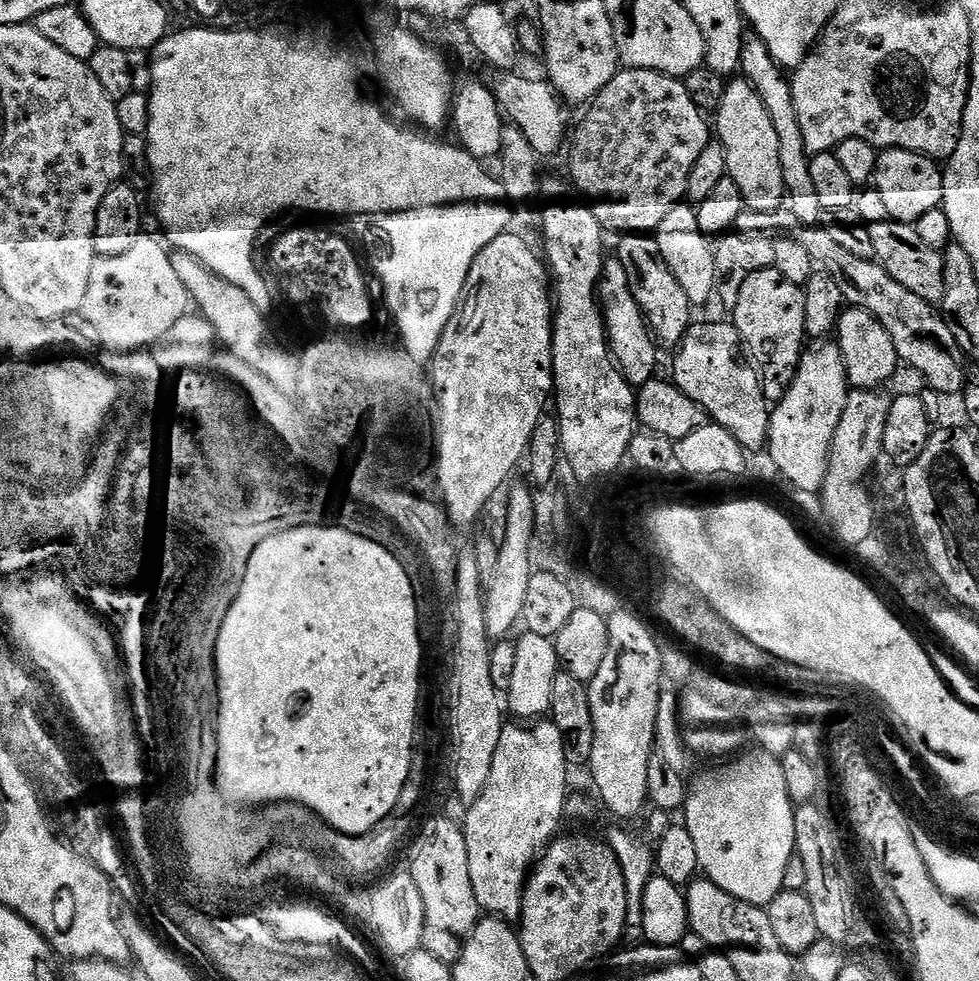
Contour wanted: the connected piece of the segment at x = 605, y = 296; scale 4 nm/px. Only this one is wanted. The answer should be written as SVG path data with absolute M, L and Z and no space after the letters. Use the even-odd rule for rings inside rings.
M615 258L605 259L600 274L598 299L604 314L604 326L608 333L608 347L628 383L639 386L653 379L656 372L656 348L647 320L644 319L638 302L634 302L634 294L630 294L630 282L626 282L626 270L622 270L622 262Z

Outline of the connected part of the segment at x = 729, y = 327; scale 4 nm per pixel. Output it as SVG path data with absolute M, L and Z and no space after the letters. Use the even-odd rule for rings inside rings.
M731 322L725 324L693 323L684 335L684 341L675 349L676 361L672 364L671 379L678 387L698 406L702 406L708 413L711 423L722 426L738 438L738 442L746 450L752 448L763 449L768 443L768 424L770 415L770 402L764 397L764 388L760 384L760 373L746 359L745 349L736 325Z

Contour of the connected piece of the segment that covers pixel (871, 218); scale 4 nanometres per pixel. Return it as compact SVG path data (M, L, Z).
M864 190L859 193L858 211L863 220L871 222L868 229L870 239L874 242L874 260L881 264L899 285L906 286L911 293L933 306L939 305L946 294L943 251L926 246L926 242L918 238L913 225L900 224L896 220L888 219L888 211L882 206L882 198L875 190Z

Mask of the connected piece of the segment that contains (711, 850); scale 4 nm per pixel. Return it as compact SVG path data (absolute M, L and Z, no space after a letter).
M754 748L754 751L745 751L738 757L727 761L724 766L712 768L704 771L696 778L696 788L694 784L694 800L696 796L696 812L690 812L684 818L685 827L690 830L690 838L693 839L694 847L697 848L698 862L701 873L714 882L715 885L721 886L728 894L738 897L742 901L750 902L752 905L767 907L781 891L783 891L786 865L790 858L795 855L796 835L794 834L794 818L796 817L796 806L792 803L786 789L785 771L782 770L780 760L761 748Z

